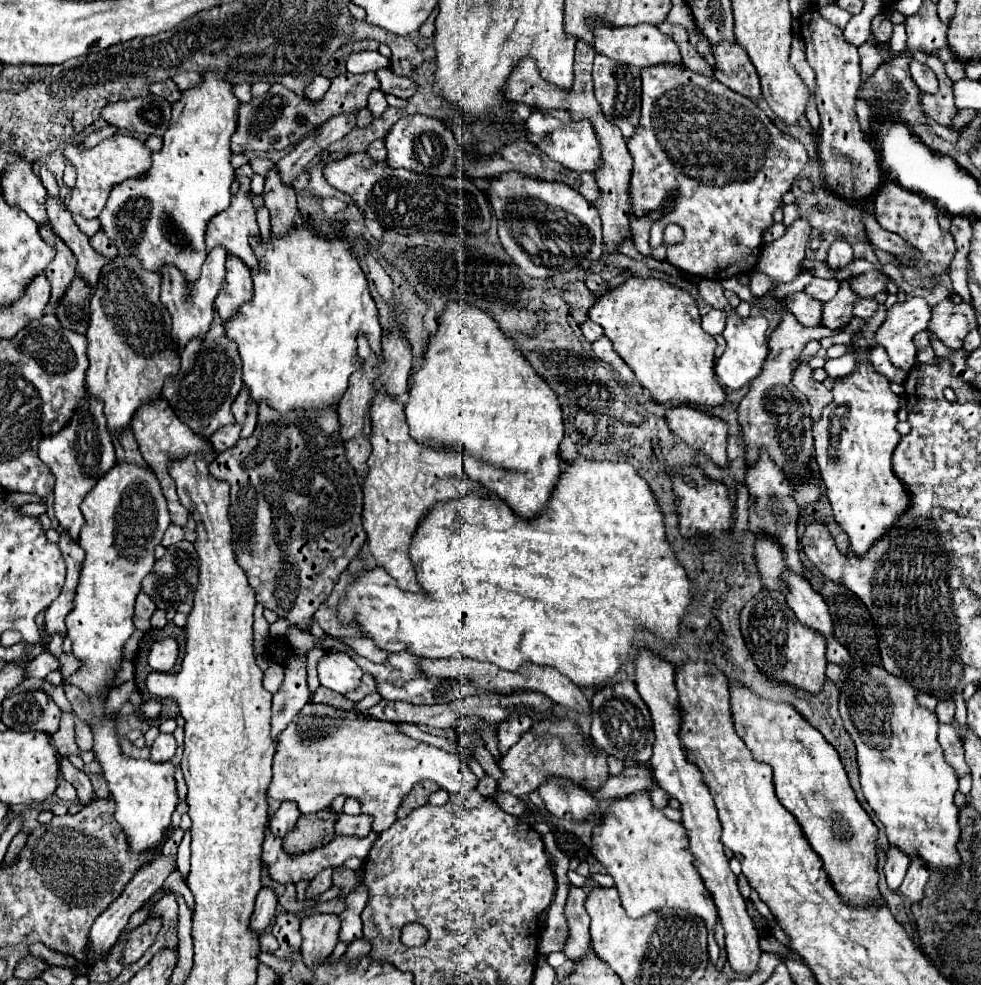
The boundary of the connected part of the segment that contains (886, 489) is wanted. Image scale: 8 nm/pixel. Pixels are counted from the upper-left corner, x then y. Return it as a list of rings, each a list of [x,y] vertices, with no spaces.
[[[858,340],[858,346],[860,346],[858,350],[856,348],[852,350],[860,358],[860,366],[852,374],[844,376],[840,382],[834,384],[832,404],[828,404],[822,410],[822,418],[814,422],[814,442],[816,442],[814,458],[820,468],[824,492],[834,510],[834,520],[848,534],[850,550],[856,556],[864,556],[878,540],[882,540],[898,524],[898,518],[902,518],[908,512],[912,496],[906,490],[904,482],[892,470],[892,452],[902,438],[900,432],[896,430],[896,424],[898,424],[896,412],[900,408],[898,396],[890,390],[890,380],[878,374],[866,362],[866,350],[864,350],[866,340]]]

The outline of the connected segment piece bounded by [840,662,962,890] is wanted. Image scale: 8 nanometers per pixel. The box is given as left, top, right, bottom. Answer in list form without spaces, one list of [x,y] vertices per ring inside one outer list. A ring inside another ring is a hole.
[[[854,662],[850,670],[846,670],[844,684],[840,688],[840,716],[844,720],[844,728],[850,732],[856,744],[858,768],[860,768],[860,786],[876,812],[878,820],[886,826],[890,846],[904,852],[910,860],[922,860],[930,870],[942,874],[938,890],[950,890],[958,884],[958,808],[954,804],[954,794],[958,790],[958,778],[954,770],[946,764],[942,756],[942,748],[936,740],[938,718],[934,712],[922,708],[916,702],[916,690],[906,684],[906,680],[898,680],[890,676],[882,666]]]

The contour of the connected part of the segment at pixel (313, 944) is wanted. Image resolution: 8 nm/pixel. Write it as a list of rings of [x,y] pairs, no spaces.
[[[316,914],[302,920],[302,962],[308,968],[320,966],[338,944],[340,920],[334,914]]]

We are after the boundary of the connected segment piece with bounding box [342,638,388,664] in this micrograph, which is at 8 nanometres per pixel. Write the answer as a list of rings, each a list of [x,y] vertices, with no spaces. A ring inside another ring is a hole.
[[[342,638],[342,642],[350,644],[352,650],[364,658],[368,658],[370,662],[376,662],[376,664],[384,664],[388,662],[388,652],[384,652],[382,648],[378,648],[376,644],[372,644],[370,638]]]

